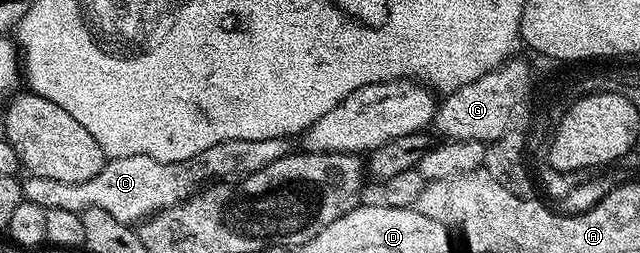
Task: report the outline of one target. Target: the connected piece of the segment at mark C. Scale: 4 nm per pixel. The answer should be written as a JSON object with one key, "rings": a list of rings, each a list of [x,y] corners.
{"rings":[[[267,137],[258,141],[222,141],[210,145],[210,149],[206,149],[198,157],[186,159],[181,163],[163,163],[145,155],[109,158],[98,177],[90,177],[90,181],[81,183],[53,181],[51,177],[28,175],[23,180],[24,198],[47,211],[68,209],[82,212],[91,207],[106,209],[106,213],[118,217],[118,221],[136,225],[156,212],[187,199],[205,181],[224,181],[229,177],[248,175],[251,171],[265,167],[270,161],[289,154],[290,147],[287,141],[274,138]]]}

